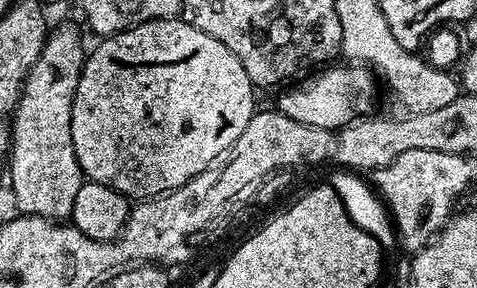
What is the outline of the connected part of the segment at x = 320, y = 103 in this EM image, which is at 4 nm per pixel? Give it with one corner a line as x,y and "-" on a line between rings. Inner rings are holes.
329,66
318,71
316,73
318,76
314,80
302,79
286,87
284,89
286,92
278,98
275,104
276,111
283,113
287,118
295,118
295,122
330,130
344,128
350,120
354,119
355,114
368,113
372,109
369,107
373,104
374,73
365,66
333,67

